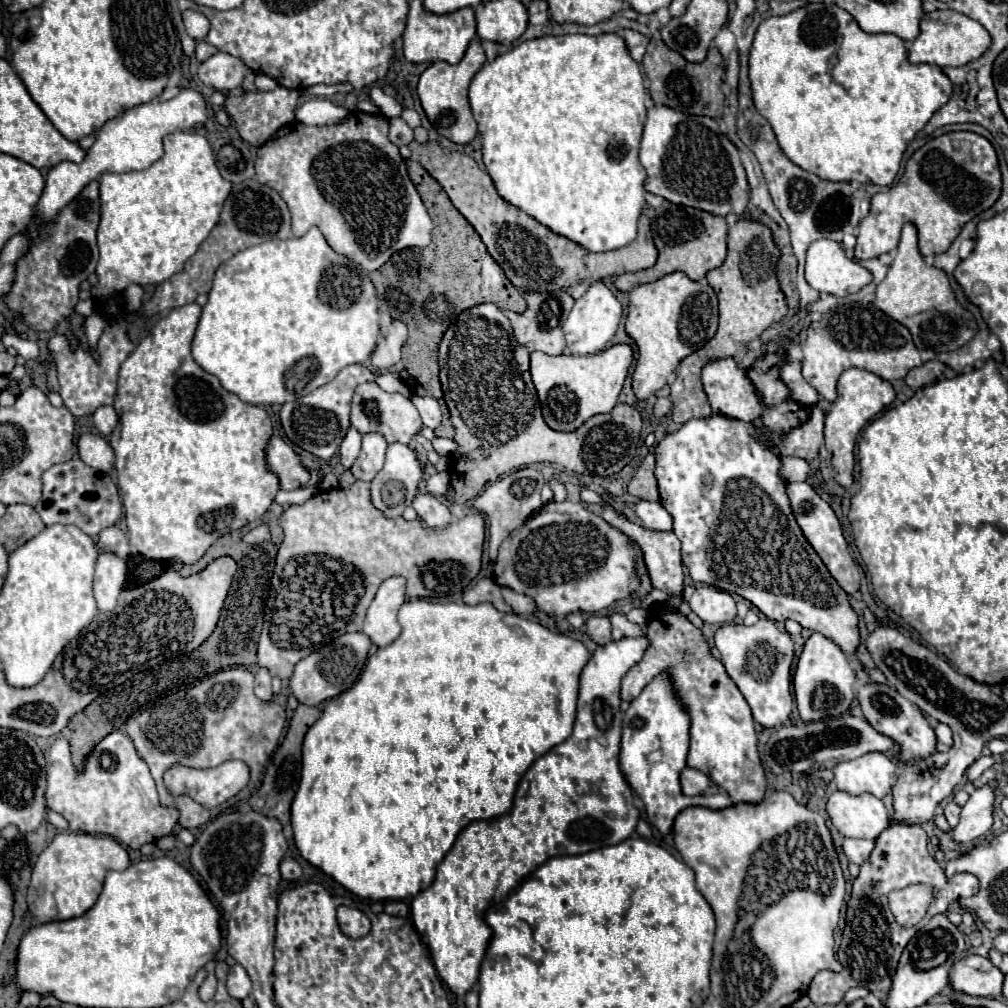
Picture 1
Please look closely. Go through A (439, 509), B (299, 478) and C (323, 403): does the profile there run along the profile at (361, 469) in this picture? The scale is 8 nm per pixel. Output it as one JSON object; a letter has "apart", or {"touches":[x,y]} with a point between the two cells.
{"A":"apart","B":"apart","C":"apart"}

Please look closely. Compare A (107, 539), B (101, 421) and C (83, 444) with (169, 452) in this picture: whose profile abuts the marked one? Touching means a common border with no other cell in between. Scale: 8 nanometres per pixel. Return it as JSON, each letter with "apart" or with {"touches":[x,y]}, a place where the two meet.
{"A":{"touches":[127,536]},"B":{"touches":[118,420]},"C":{"touches":[113,450]}}

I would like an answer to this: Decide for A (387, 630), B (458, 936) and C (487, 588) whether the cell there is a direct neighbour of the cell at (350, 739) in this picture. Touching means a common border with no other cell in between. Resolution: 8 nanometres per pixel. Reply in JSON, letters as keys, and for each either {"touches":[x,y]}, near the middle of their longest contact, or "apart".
{"A":{"touches":[400,627]},"B":{"touches":[516,786]},"C":{"touches":[491,604]}}

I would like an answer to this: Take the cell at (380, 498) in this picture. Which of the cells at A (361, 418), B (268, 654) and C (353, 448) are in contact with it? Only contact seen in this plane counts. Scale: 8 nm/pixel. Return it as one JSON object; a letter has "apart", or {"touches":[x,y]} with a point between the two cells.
{"A":{"touches":[399,442]},"B":{"touches":[378,508]},"C":"apart"}

